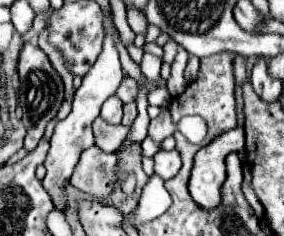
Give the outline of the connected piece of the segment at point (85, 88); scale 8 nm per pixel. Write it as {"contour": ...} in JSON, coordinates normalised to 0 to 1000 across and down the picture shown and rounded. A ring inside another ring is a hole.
{"contour":[[[366,76],[366,119],[373,119],[366,212],[345,237],[338,271],[317,288],[317,305],[289,331],[289,364],[268,381],[268,407],[261,407],[261,432],[254,432],[254,475],[225,508],[204,517],[204,534],[197,534],[197,551],[183,568],[183,593],[176,593],[169,669],[155,686],[162,746],[155,746],[148,780],[155,780],[162,814],[176,822],[190,873],[218,907],[232,907],[232,788],[246,780],[268,686],[282,678],[282,653],[331,610],[324,517],[345,500],[352,449],[366,441],[366,424],[380,424],[415,381],[415,364],[423,364],[423,347],[437,331],[437,305],[430,305],[430,280],[423,280],[423,254],[415,254],[415,212],[408,212],[401,169],[394,169],[394,93],[387,93],[387,76]]]}

